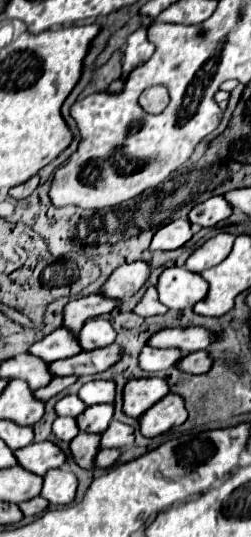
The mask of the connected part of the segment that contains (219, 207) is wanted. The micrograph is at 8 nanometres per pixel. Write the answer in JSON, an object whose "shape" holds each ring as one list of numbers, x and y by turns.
{"shape":[[211,197,189,211,189,223,195,227,211,227,231,215,231,207,223,197]]}

